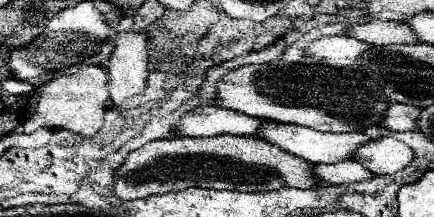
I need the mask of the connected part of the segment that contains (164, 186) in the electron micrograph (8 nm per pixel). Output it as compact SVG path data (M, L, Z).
M170 137L150 141L130 151L124 163L114 171L114 195L120 201L132 201L150 195L164 195L188 187L238 189L238 191L274 191L278 187L316 187L310 165L296 155L286 155L278 147L258 137Z

